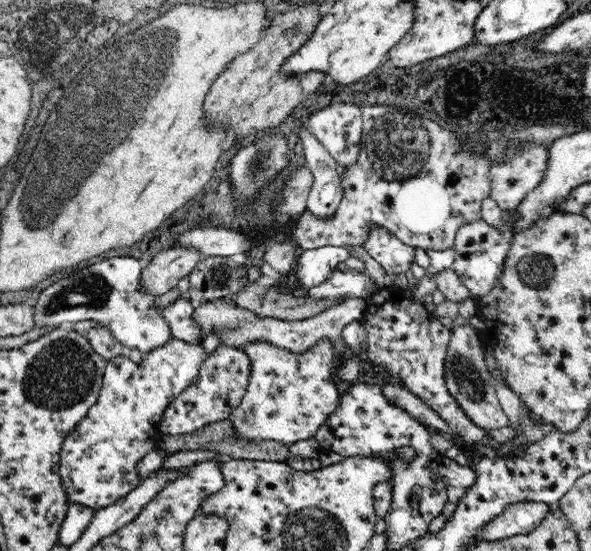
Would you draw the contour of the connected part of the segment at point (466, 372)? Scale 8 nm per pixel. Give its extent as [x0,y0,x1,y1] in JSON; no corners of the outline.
[444,325,510,430]

